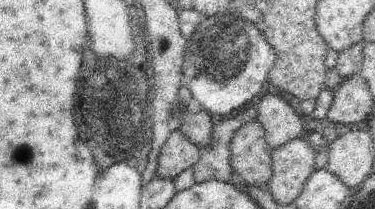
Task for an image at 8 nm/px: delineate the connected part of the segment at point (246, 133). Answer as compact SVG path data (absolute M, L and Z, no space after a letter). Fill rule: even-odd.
M258 122L243 125L231 139L229 149L231 167L244 183L266 187L272 177L273 149L266 141L263 125Z

